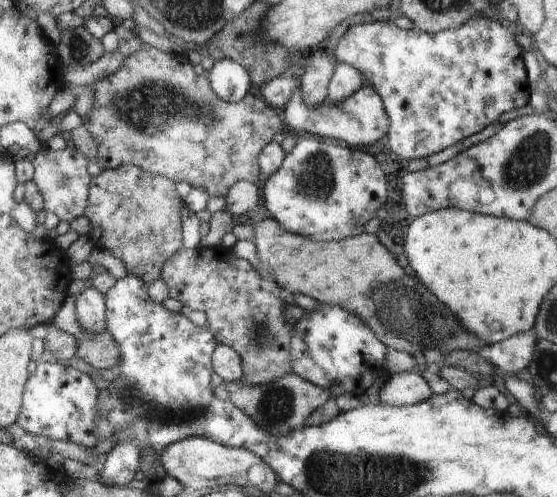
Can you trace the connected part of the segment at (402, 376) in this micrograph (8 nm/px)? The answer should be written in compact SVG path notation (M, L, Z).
M403 372L386 377L380 391L380 402L392 406L415 405L433 395L428 381L417 372Z

